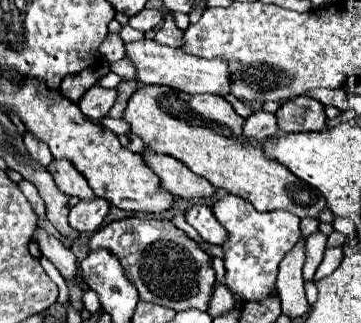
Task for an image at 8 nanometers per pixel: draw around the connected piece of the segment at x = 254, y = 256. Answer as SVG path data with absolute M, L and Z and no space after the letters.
M227 195L219 199L213 207L213 213L217 221L229 231L229 239L223 245L227 285L237 295L241 295L243 301L259 301L275 293L279 263L301 237L301 231L299 231L301 219L289 211L259 213L249 201L237 195Z

